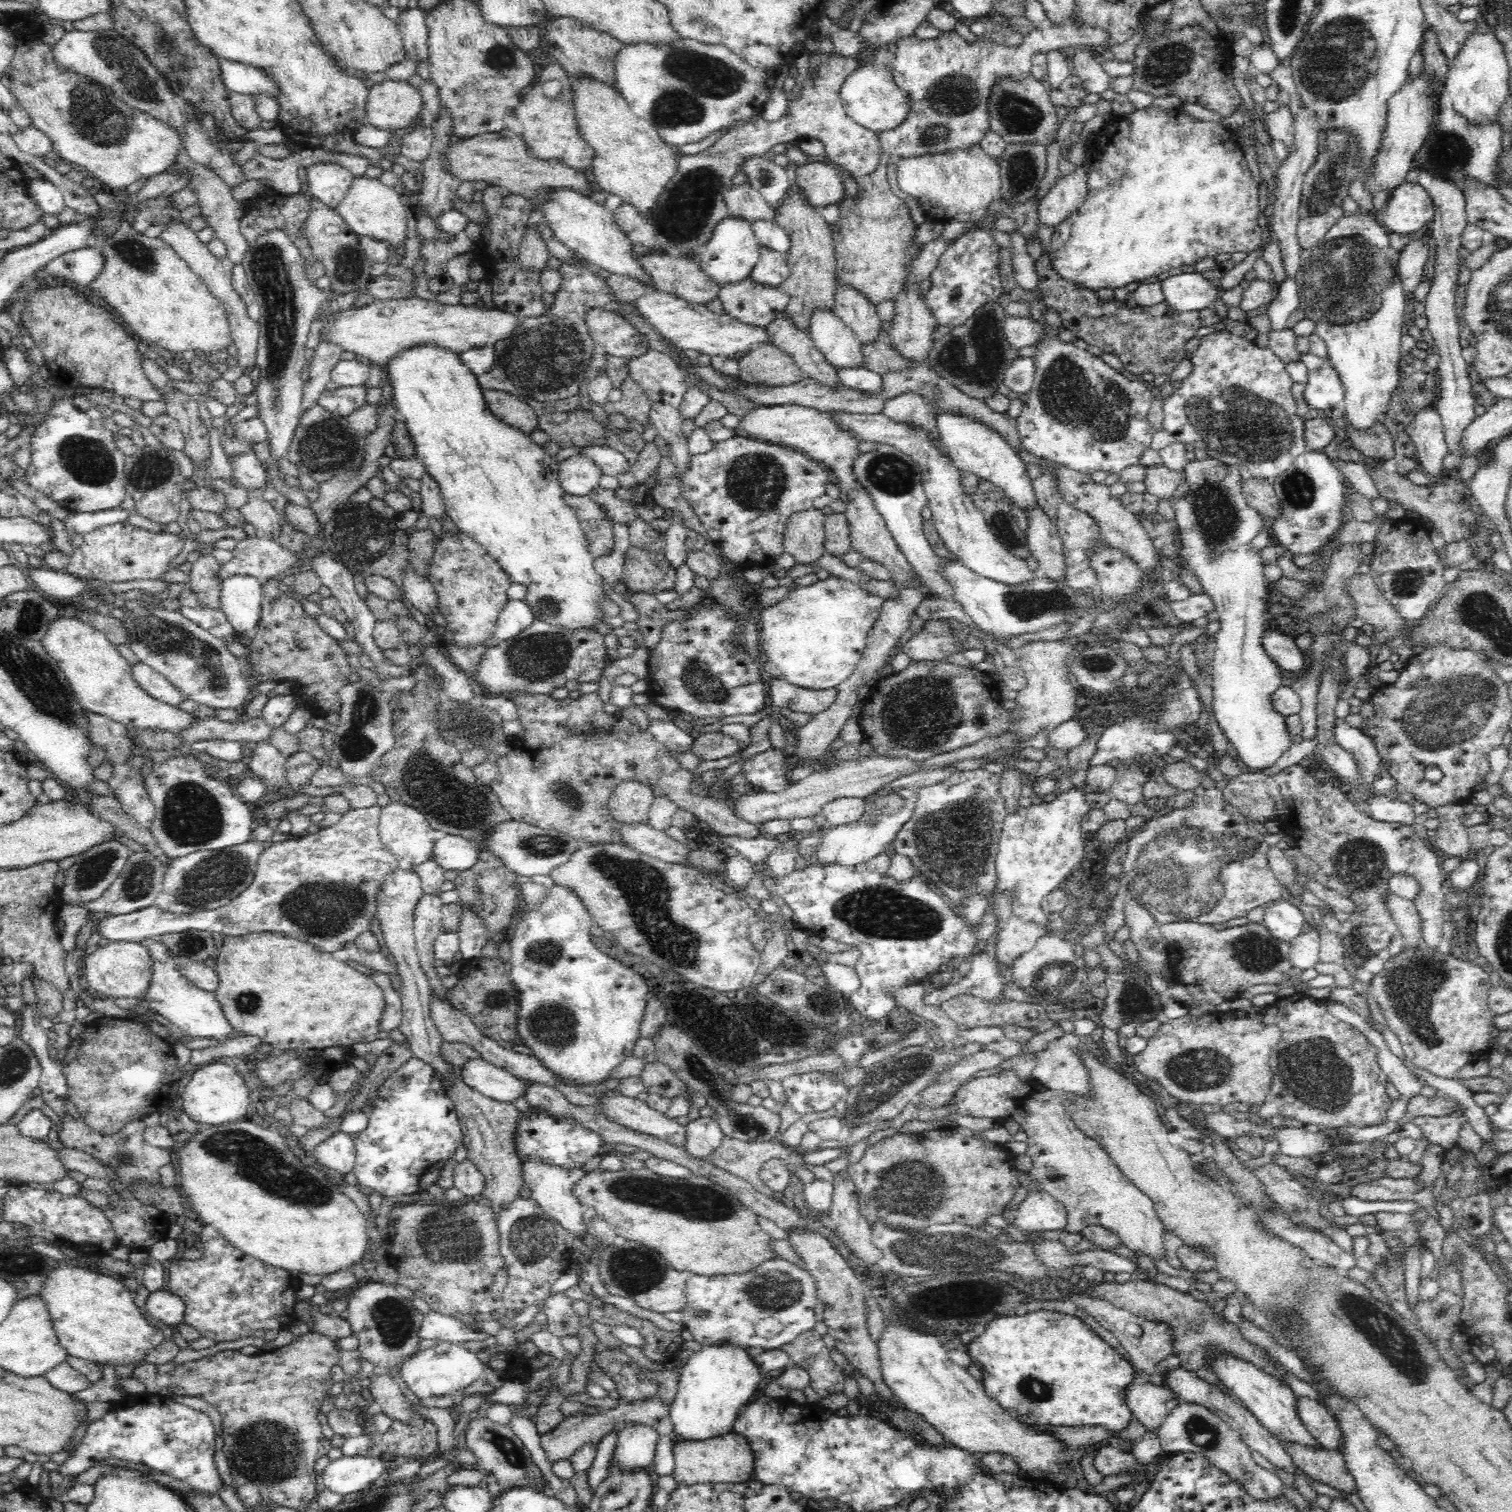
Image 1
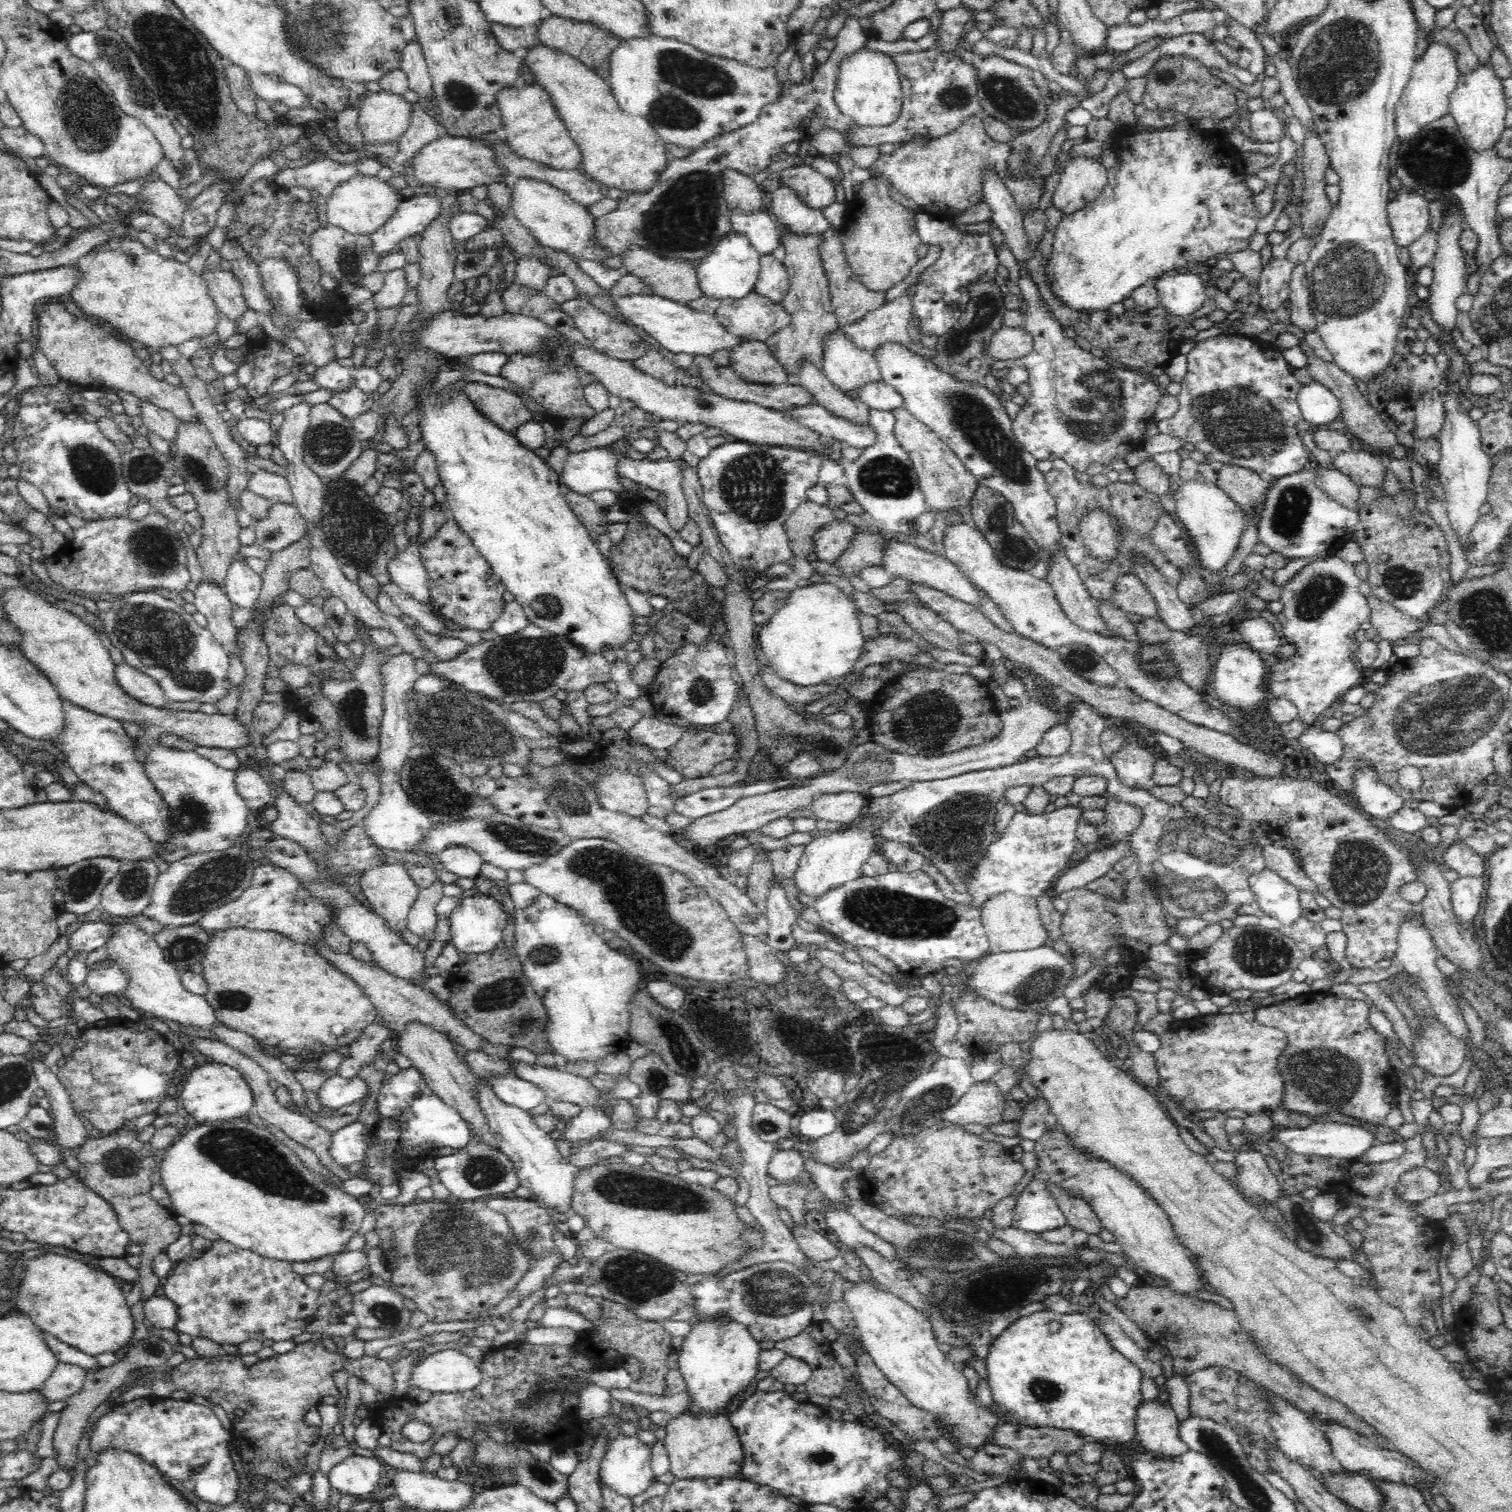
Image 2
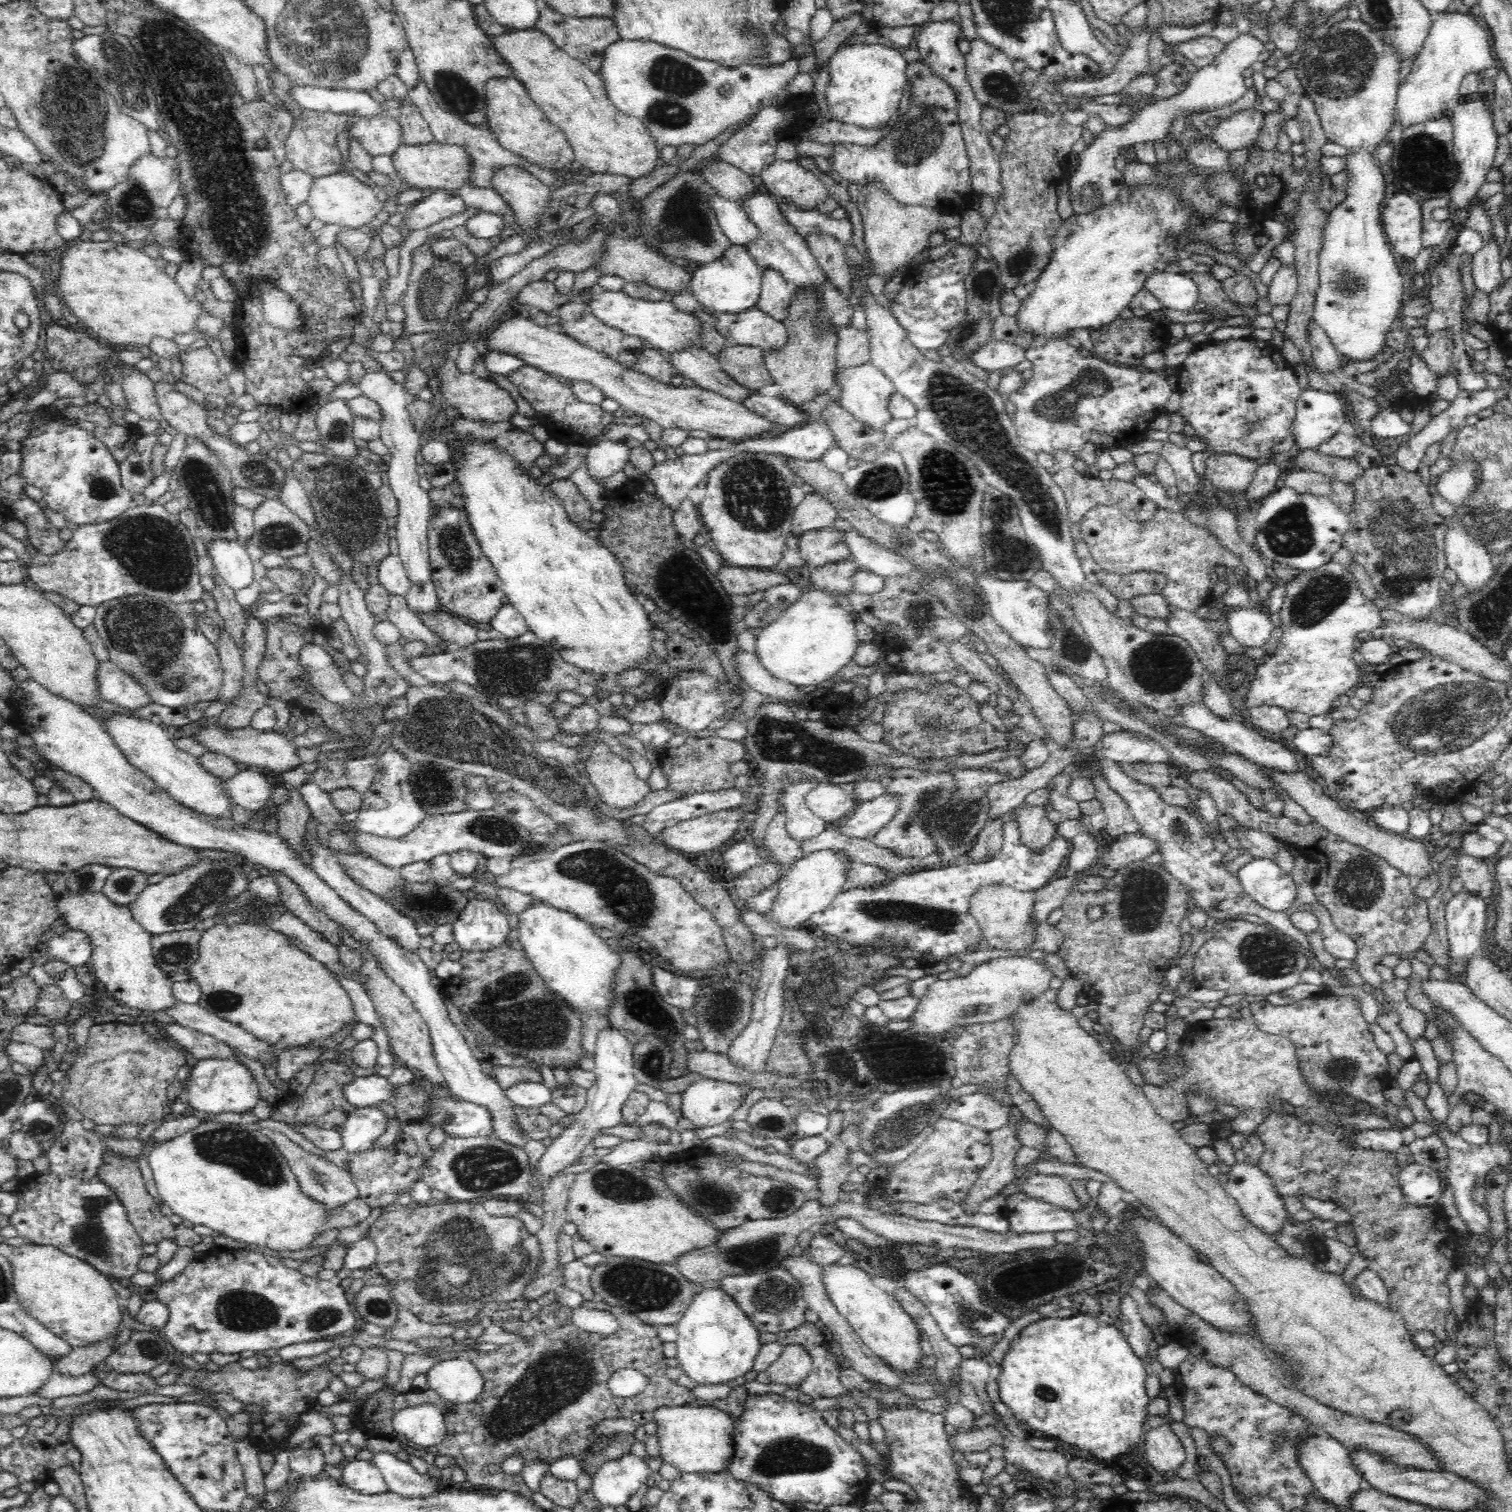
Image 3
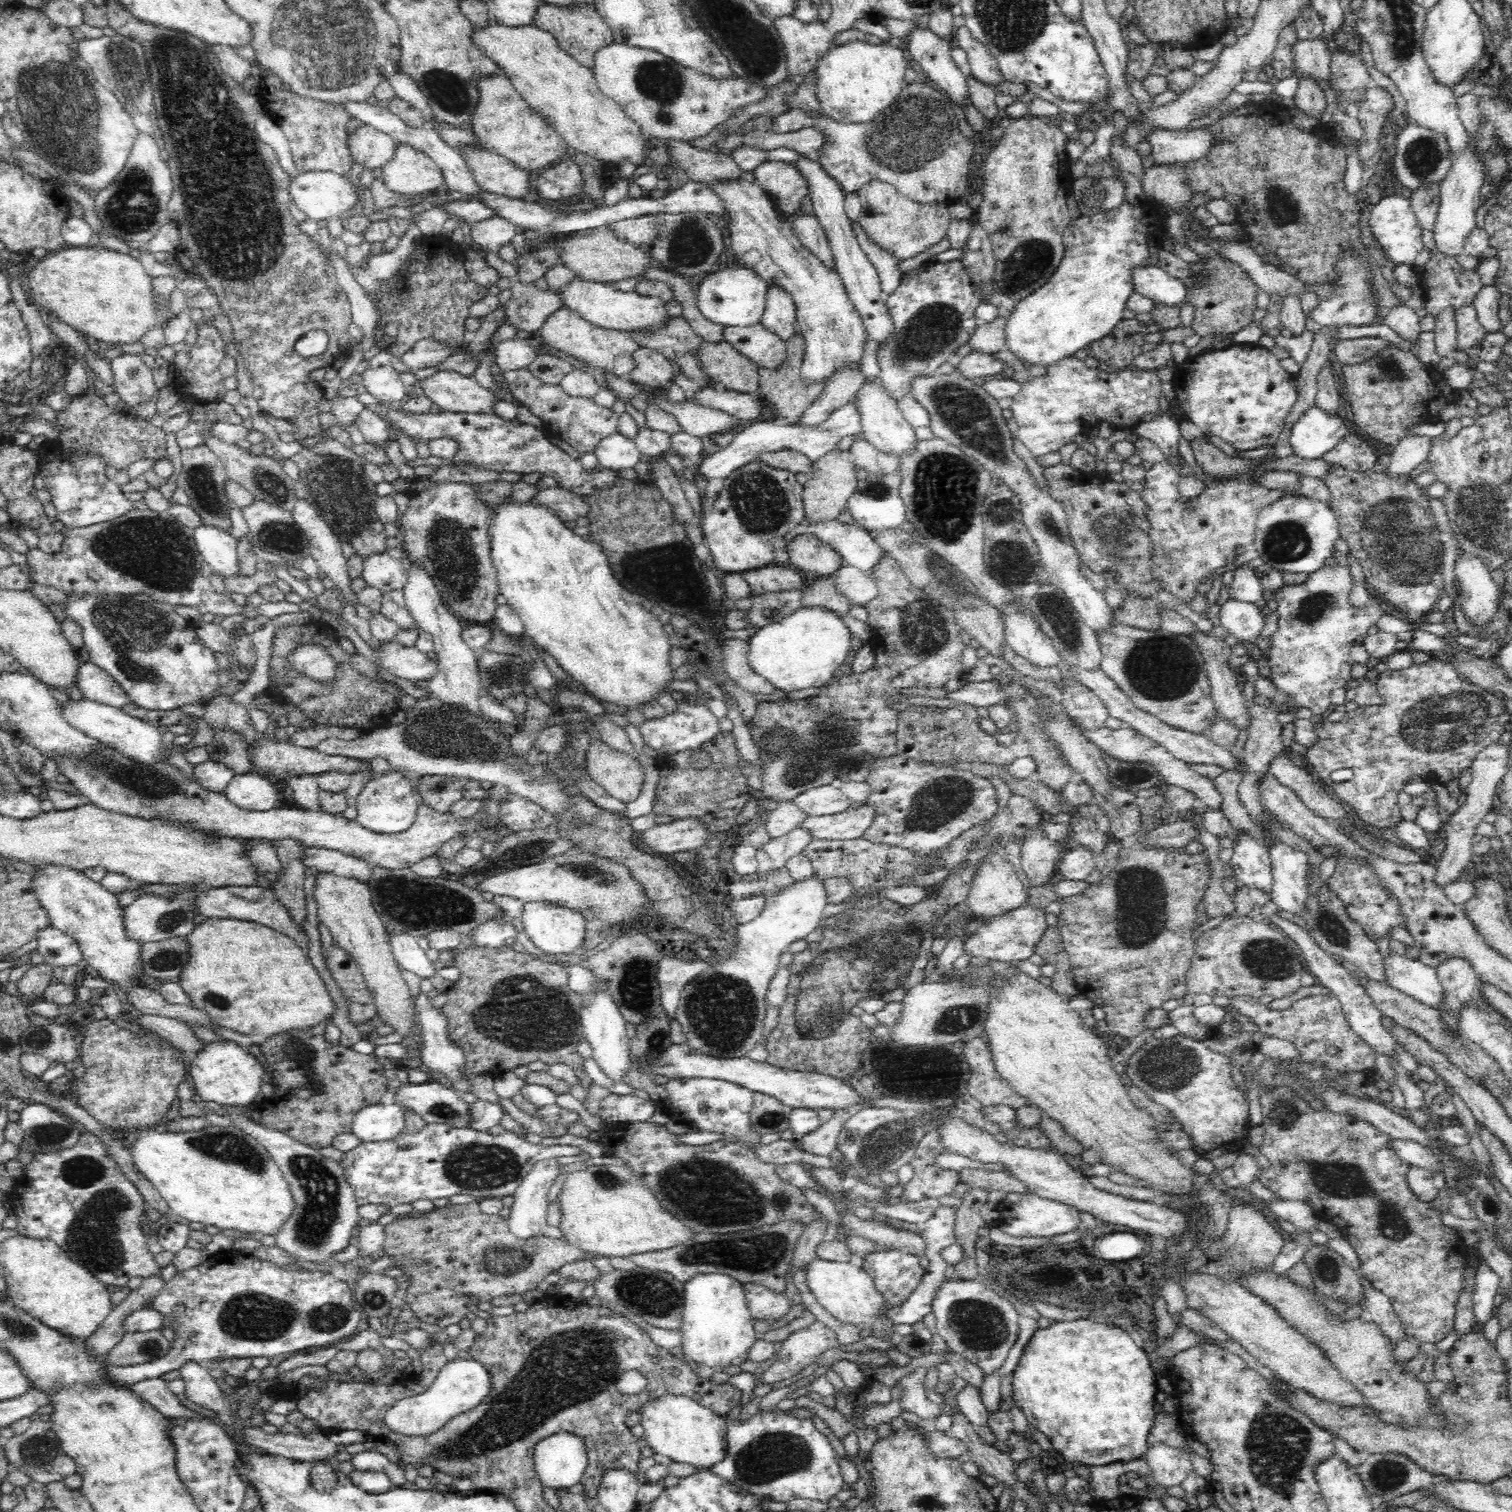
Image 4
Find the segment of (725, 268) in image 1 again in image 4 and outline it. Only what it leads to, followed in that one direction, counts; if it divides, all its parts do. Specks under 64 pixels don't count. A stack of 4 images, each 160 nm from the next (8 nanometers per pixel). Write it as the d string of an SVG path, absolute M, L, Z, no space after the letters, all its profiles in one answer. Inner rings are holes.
M734 263L734 266L728 266L724 270L708 273L704 278L696 280L696 283L696 304L706 320L725 328L753 328L754 325L760 324L769 284L754 270Z

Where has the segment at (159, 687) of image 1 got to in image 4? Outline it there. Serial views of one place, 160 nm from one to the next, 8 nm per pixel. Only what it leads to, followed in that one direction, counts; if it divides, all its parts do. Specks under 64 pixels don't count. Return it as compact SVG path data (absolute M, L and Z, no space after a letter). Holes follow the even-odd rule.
M90 663L81 664L76 674L76 686L84 699L90 699L108 706L122 708L130 703L130 699L118 682L98 666Z

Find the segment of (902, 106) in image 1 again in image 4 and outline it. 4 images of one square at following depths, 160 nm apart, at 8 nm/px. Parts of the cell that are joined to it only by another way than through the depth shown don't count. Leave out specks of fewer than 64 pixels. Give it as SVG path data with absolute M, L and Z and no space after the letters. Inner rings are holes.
M853 41L849 44L830 46L826 54L816 62L814 69L815 96L822 105L821 112L840 123L870 122L876 115L882 114L882 110L886 110L901 94L904 71L911 64L905 50L886 45L885 42L878 45Z

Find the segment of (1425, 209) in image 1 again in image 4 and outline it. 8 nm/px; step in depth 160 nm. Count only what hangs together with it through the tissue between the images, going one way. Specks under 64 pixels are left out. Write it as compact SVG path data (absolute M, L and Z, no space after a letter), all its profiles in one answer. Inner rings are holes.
M1395 194L1381 198L1370 212L1368 226L1370 226L1372 234L1376 236L1376 240L1380 242L1380 246L1384 248L1386 256L1396 264L1413 264L1424 246L1422 242L1423 228L1411 207L1411 199L1404 198L1402 195Z

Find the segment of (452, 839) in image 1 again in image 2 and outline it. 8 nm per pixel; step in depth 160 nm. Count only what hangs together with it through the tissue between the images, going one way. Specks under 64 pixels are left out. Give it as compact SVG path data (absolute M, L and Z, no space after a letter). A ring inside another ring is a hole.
M450 846L439 855L445 870L462 878L474 879L480 874L484 864L483 859L470 848L464 846Z

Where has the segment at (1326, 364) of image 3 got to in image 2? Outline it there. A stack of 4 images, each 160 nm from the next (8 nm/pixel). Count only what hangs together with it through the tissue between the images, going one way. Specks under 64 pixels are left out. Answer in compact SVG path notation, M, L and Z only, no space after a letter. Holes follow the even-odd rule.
M1300 264L1295 266L1289 284L1290 320L1305 333L1316 331L1316 319L1311 313L1310 299L1305 265Z

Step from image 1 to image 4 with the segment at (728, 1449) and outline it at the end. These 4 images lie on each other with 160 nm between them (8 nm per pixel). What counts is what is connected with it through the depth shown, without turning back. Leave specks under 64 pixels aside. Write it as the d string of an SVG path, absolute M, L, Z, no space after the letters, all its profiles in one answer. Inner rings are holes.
M664 1395L658 1399L650 1399L639 1410L642 1415L639 1422L643 1428L643 1438L654 1453L670 1457L674 1462L690 1464L697 1470L710 1470L723 1458L727 1446L726 1418L715 1414L702 1404L687 1398L685 1395Z

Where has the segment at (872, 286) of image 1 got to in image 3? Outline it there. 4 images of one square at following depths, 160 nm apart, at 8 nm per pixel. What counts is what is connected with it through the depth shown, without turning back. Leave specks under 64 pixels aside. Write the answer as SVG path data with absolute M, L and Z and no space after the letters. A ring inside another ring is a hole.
M870 182L861 186L856 200L861 214L864 231L864 246L872 264L869 276L884 276L900 270L925 248L929 248L929 238L947 228L960 226L961 215L946 214L937 207L908 206L892 198L889 190L880 182Z

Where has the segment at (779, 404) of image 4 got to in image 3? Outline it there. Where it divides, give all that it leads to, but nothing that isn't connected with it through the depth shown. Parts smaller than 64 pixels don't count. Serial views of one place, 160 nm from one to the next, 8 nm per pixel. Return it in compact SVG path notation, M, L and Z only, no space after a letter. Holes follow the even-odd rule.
M795 290L793 294L792 304L789 306L789 312L782 324L787 330L786 344L780 350L770 350L766 352L764 356L764 364L771 375L772 380L778 380L776 384L784 386L782 388L782 398L794 402L794 407L800 406L802 402L808 402L812 398L816 398L818 395L814 392L827 392L835 386L835 371L836 354L837 354L837 337L836 334L828 332L826 336L815 336L815 326L813 319L815 318L815 312L817 311L817 298L809 292L809 290Z

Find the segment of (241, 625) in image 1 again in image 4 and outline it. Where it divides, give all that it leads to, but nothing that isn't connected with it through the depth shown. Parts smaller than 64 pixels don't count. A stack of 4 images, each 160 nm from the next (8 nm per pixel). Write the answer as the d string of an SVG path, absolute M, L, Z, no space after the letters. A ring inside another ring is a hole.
M200 526L193 530L199 553L210 564L213 574L240 575L237 542L228 532L212 526Z

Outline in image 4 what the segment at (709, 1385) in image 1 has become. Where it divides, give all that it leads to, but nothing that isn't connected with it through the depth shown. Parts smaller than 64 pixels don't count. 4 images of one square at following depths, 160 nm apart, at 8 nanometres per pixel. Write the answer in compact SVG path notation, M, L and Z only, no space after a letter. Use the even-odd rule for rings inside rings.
M721 1272L696 1274L694 1278L685 1282L683 1301L681 1328L679 1329L682 1334L680 1349L684 1356L692 1361L692 1364L695 1362L699 1366L708 1366L713 1368L716 1373L726 1366L740 1367L742 1363L749 1360L749 1351L757 1340L757 1333L754 1331L754 1318L745 1301L745 1290L742 1282Z

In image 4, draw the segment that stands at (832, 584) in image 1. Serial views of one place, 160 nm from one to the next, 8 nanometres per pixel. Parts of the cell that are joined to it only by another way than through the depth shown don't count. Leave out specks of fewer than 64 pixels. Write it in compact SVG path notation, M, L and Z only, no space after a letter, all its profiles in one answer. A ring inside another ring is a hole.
M820 606L800 607L792 615L763 626L751 636L747 661L773 688L790 692L825 686L844 664L853 635L841 616Z

